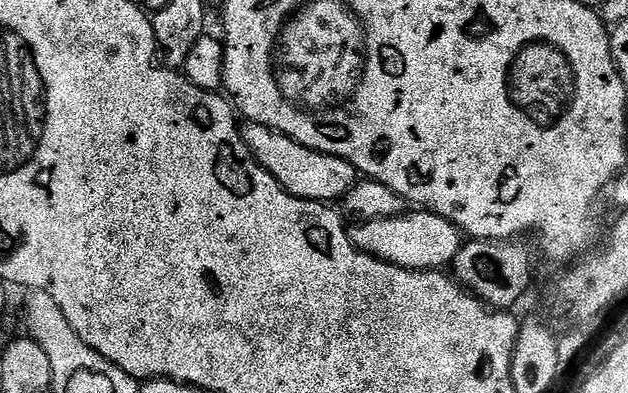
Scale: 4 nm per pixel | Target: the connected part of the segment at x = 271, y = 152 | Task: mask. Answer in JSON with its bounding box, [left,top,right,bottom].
[244,123,360,201]

